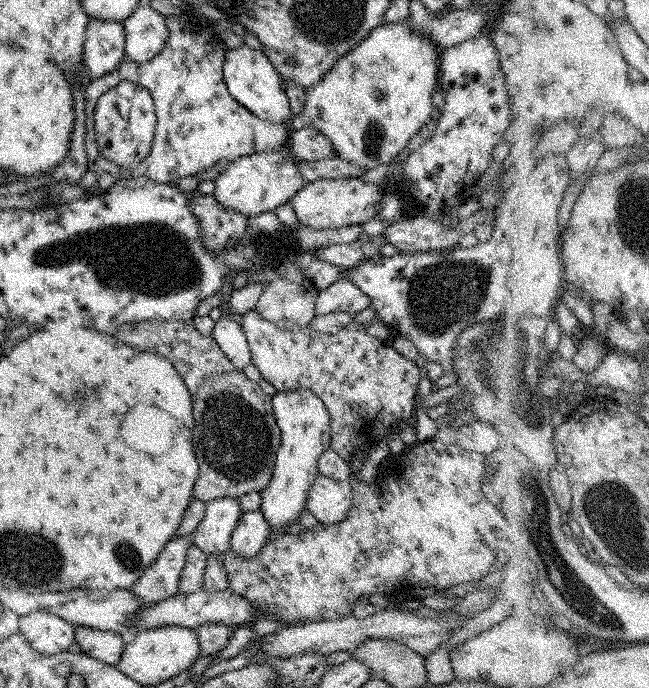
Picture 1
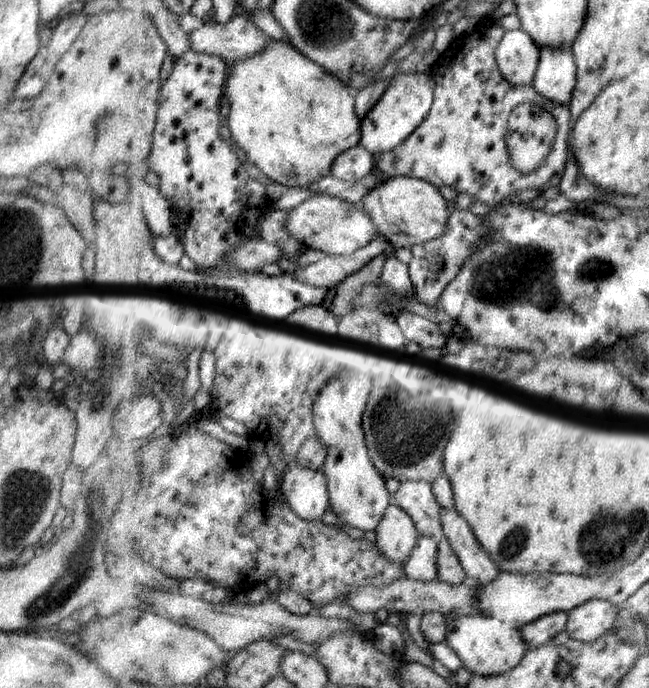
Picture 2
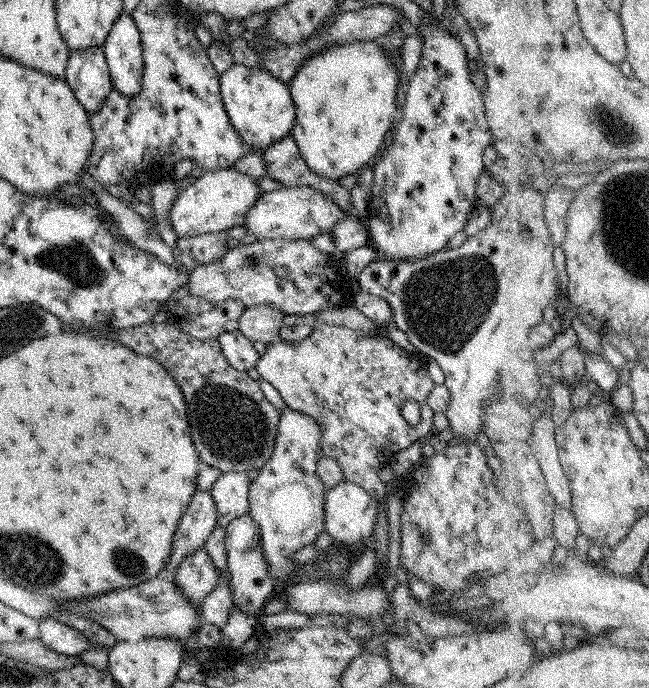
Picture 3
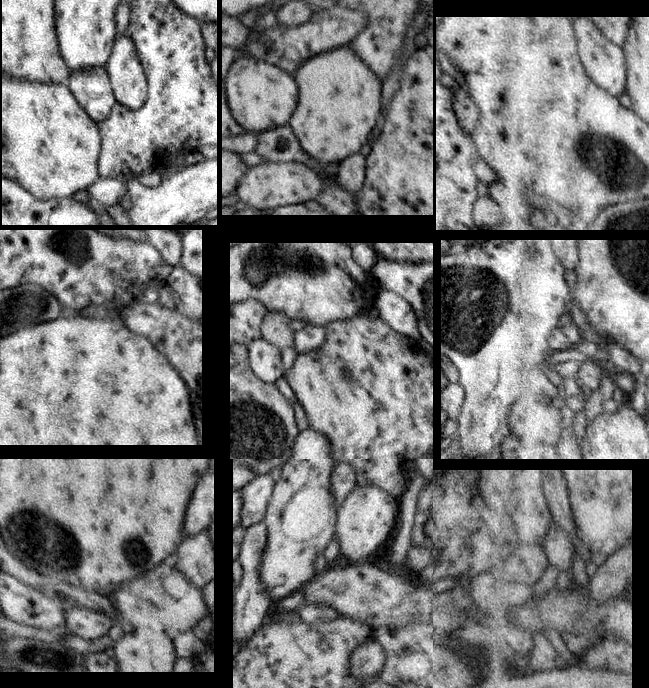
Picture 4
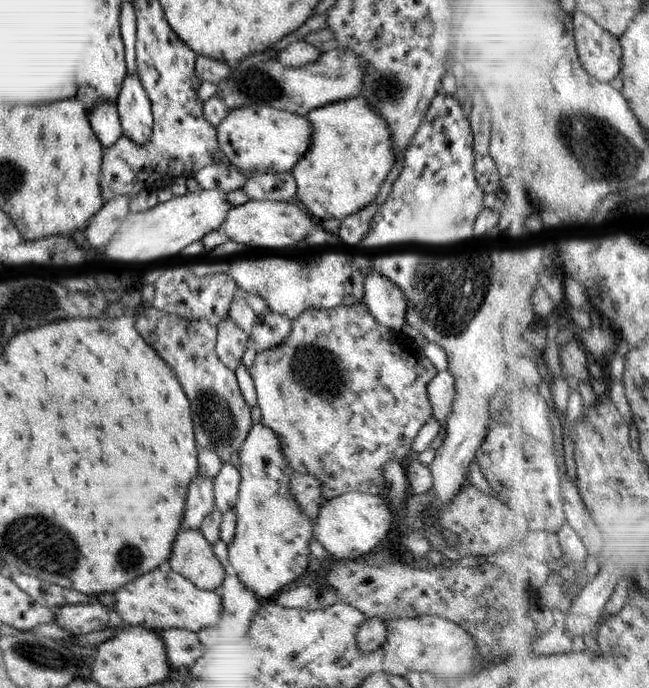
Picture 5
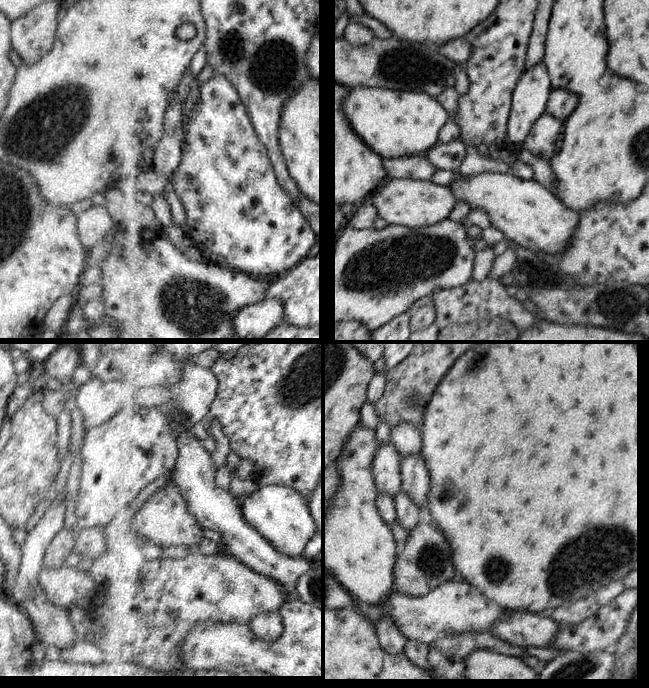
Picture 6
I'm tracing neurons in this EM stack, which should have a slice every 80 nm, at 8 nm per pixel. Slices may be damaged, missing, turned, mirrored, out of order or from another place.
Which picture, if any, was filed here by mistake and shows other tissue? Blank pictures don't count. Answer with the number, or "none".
none

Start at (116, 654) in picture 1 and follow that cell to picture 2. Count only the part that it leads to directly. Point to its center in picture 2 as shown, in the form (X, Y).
(541, 631)

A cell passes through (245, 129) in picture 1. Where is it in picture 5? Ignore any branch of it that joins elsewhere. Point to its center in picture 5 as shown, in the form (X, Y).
(181, 142)

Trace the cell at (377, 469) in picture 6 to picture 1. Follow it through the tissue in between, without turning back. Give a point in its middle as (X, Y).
(212, 535)

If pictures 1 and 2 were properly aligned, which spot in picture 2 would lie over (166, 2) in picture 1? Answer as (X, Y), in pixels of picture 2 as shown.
(490, 20)

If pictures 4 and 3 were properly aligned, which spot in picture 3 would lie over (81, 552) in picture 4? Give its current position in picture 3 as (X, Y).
(67, 570)

